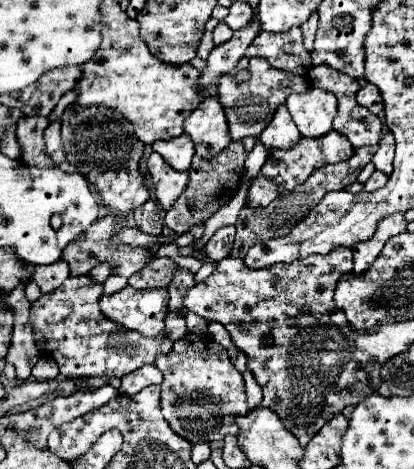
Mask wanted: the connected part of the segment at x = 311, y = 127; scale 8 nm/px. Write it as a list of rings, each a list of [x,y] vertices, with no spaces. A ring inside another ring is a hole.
[[[312,86],[302,94],[290,94],[286,108],[302,136],[320,138],[332,130],[332,120],[336,116],[336,96]]]

